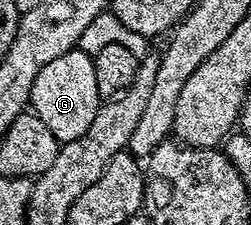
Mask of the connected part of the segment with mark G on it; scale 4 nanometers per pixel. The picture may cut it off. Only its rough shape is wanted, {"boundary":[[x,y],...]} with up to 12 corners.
{"boundary":[[91,53],[44,66],[31,109],[60,143],[90,128],[102,98]]}

